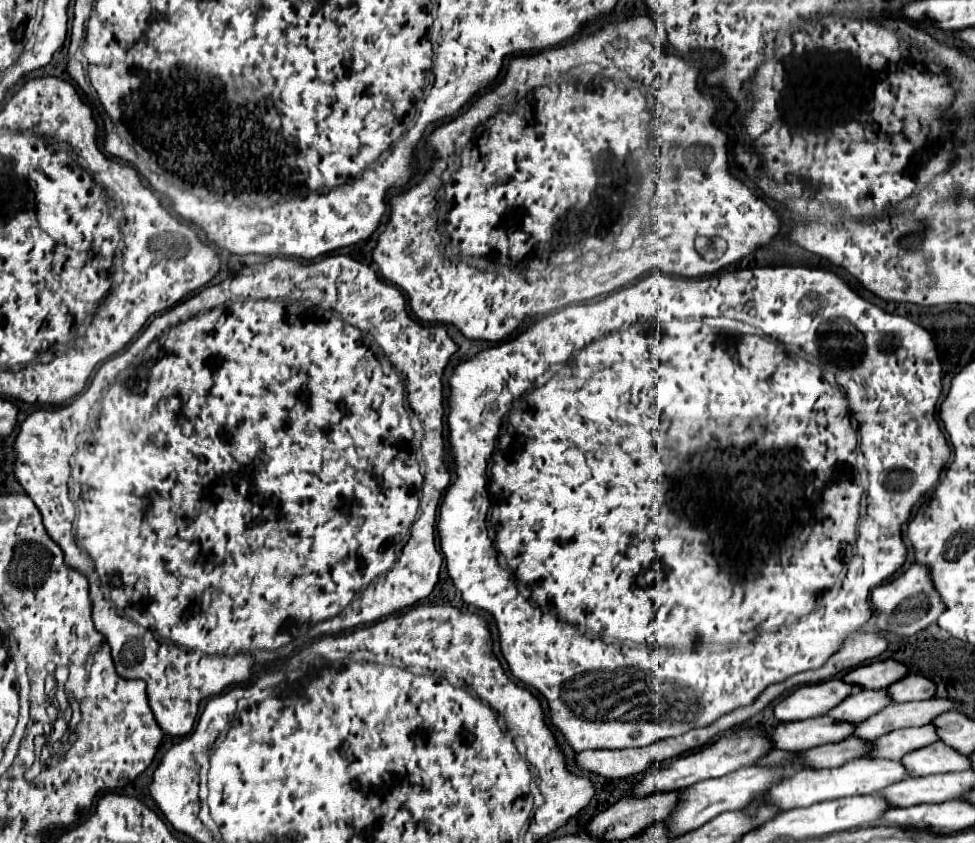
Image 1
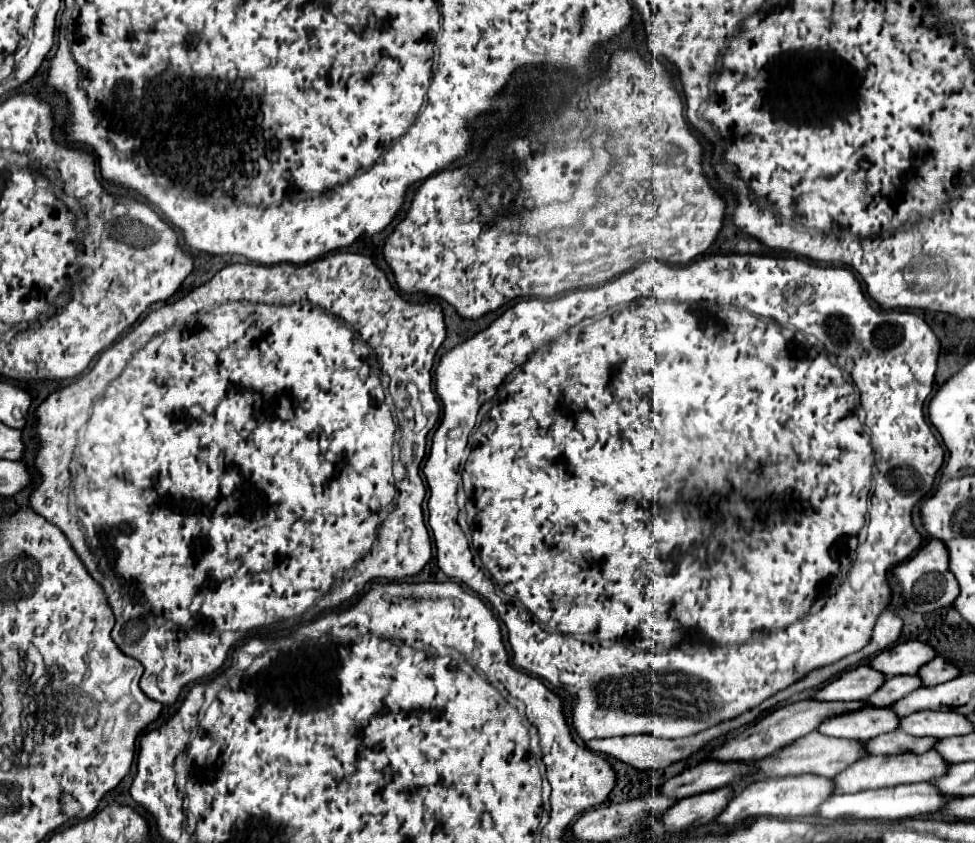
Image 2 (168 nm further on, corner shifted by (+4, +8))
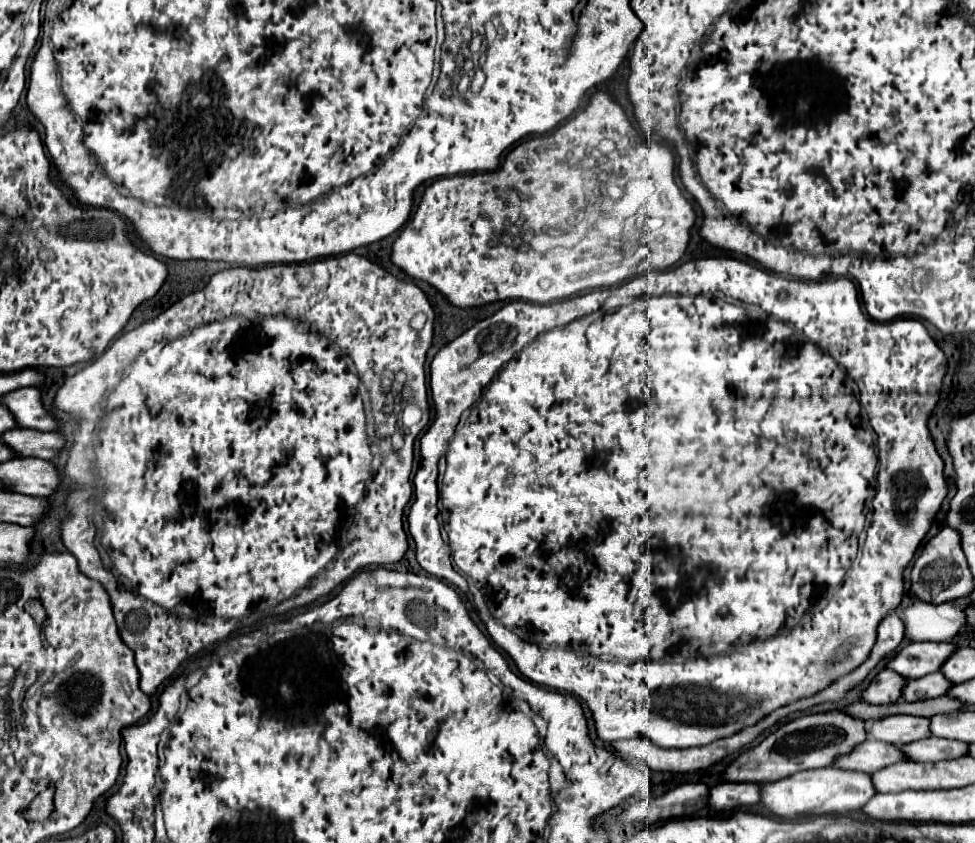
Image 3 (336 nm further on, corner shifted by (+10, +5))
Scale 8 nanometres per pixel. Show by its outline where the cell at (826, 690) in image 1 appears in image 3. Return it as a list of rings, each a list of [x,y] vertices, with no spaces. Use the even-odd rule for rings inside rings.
[[[885,668],[883,672],[879,672],[875,676],[875,680],[869,684],[869,688],[865,690],[863,698],[869,704],[889,704],[889,702],[899,702],[903,696],[903,682],[907,682],[907,678],[903,678],[901,674],[897,674],[895,670]]]

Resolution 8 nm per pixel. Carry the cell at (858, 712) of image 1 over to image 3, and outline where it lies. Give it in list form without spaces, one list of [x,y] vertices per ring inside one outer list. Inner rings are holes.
[[[941,672],[927,674],[917,680],[909,680],[907,686],[903,688],[903,700],[905,702],[919,702],[919,700],[929,700],[935,696],[945,696],[947,690],[951,690],[953,682],[947,682]]]

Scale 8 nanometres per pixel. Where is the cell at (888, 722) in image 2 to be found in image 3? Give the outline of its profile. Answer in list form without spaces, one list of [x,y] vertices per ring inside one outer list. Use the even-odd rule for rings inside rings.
[[[893,714],[881,720],[875,720],[869,728],[869,738],[891,742],[891,744],[907,744],[917,742],[919,738],[929,738],[929,718],[909,716],[909,714]]]

